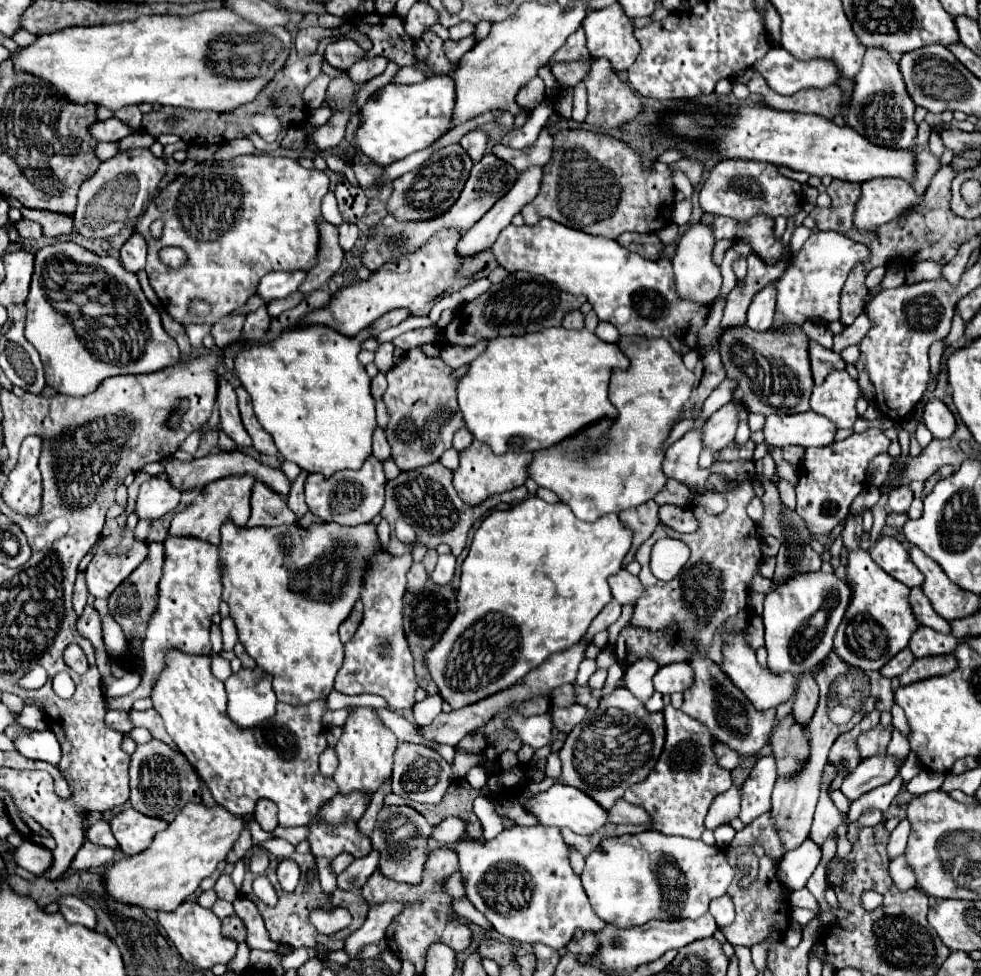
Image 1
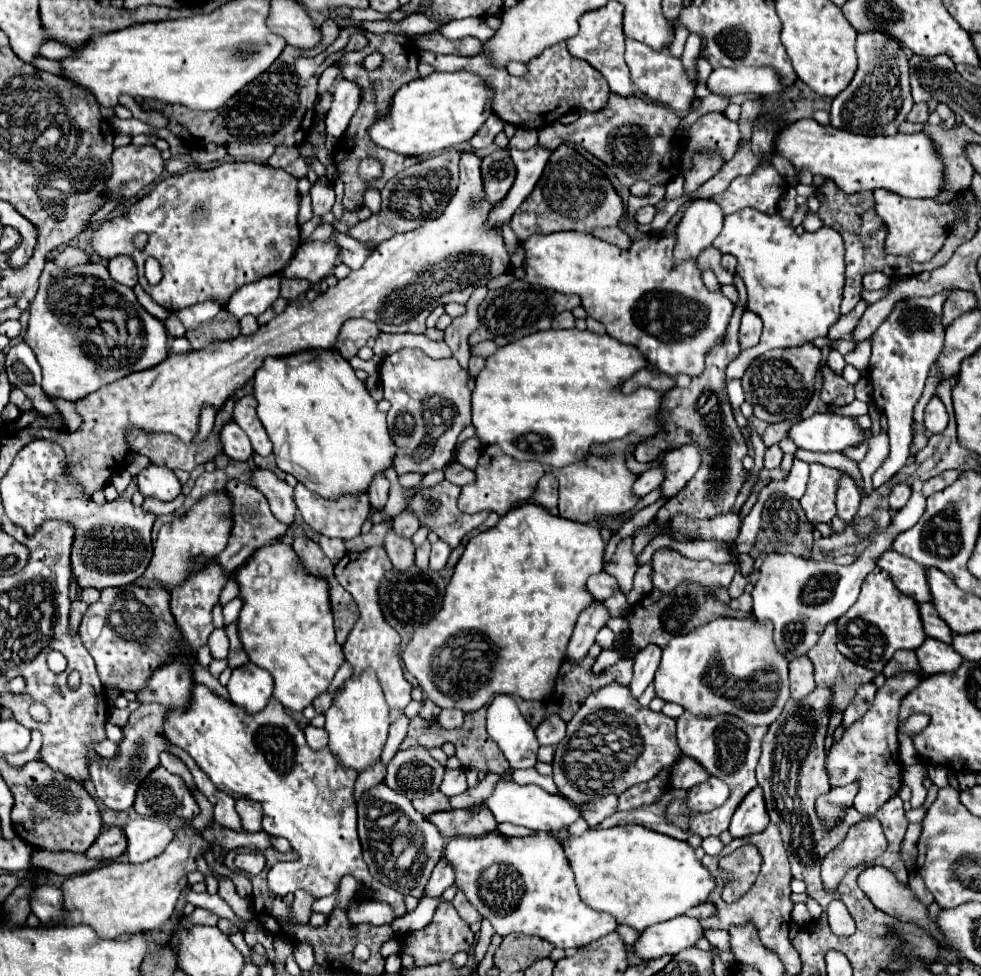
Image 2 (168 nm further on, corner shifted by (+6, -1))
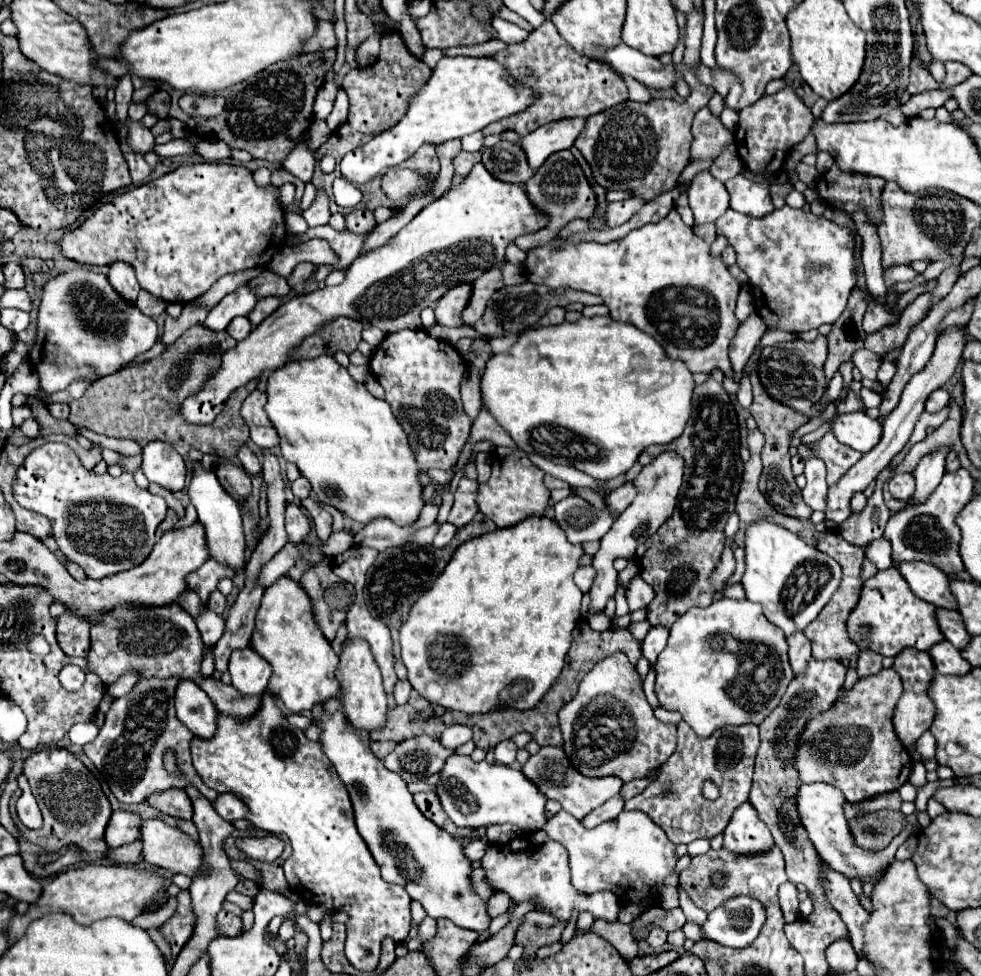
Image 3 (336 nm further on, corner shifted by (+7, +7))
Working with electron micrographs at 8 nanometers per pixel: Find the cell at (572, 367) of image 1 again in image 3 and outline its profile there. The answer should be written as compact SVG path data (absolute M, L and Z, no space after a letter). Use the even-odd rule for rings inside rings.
M593 316L593 318L579 318L577 322L563 322L559 326L547 326L547 328L535 328L535 330L525 330L517 344L511 348L511 352L507 354L495 354L491 356L491 360L487 362L485 374L481 378L481 392L483 392L483 400L485 406L489 408L489 412L493 414L493 418L497 420L499 426L503 426L511 438L517 442L517 446L525 452L533 452L539 454L555 464L569 464L597 480L609 480L609 478L617 478L621 474L625 474L639 458L639 454L651 446L651 444L669 444L671 440L677 440L683 430L685 424L691 416L691 398L693 398L693 374L691 370L685 366L685 362L681 360L671 360L665 352L665 348L661 344L657 344L655 338L651 338L649 334L645 334L643 330L625 324L625 322L617 322L611 316Z

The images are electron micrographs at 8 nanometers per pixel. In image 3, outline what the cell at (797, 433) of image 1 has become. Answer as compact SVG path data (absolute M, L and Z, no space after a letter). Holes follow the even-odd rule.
M851 412L835 418L833 432L841 444L865 454L879 444L883 436L883 426L879 424L879 420L869 418L865 412Z

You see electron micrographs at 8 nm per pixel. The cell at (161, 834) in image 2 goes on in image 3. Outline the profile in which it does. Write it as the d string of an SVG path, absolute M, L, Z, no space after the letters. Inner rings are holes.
M157 818L143 822L141 840L143 858L151 866L169 870L171 874L185 874L189 878L195 878L205 870L203 848L181 830L167 826Z

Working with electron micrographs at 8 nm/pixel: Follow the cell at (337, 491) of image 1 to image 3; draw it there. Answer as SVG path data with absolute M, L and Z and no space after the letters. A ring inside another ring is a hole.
M299 476L293 484L291 484L291 490L293 490L293 494L297 496L297 498L307 498L307 494L311 492L311 484L309 484L309 480L307 478L303 478L303 476Z

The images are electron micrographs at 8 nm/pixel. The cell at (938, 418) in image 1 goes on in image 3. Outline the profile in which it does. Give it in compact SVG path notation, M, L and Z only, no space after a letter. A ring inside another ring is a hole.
M939 388L939 390L931 392L931 396L927 398L925 410L927 410L927 412L939 412L941 408L945 408L945 406L947 406L949 398L951 398L951 396L949 396L949 392L947 392L947 390L943 390L943 388Z

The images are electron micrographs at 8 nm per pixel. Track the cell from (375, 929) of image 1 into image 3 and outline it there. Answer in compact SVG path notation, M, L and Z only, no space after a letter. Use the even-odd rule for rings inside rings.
M471 840L467 846L465 846L465 852L467 852L467 858L469 860L481 860L485 850L487 850L489 842L487 840Z

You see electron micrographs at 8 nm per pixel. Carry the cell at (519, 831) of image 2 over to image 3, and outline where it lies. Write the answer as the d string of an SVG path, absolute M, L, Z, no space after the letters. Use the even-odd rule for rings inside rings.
M561 810L545 822L543 832L567 848L571 884L585 894L611 890L613 886L621 902L653 904L665 876L669 876L677 864L675 844L671 844L665 832L639 810L621 810L615 820L605 822L593 830L583 828L579 820Z

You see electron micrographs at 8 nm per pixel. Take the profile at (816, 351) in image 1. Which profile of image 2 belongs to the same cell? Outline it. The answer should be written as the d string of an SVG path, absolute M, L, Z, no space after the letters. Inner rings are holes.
M822 366L822 402L824 404L850 404L854 400L854 386L848 384L840 374L832 372L828 366Z

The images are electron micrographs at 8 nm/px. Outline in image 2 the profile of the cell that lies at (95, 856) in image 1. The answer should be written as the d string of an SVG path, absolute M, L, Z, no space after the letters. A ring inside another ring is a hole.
M114 826L102 832L84 854L96 860L114 860L122 856L124 854L124 832L120 832L120 826Z

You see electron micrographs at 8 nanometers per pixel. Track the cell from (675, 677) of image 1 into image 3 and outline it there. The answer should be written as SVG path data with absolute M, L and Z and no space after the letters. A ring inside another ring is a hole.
M715 600L707 608L687 610L673 626L665 650L655 662L655 694L665 710L679 712L699 740L725 726L761 724L777 708L793 670L781 628L767 622L759 604Z

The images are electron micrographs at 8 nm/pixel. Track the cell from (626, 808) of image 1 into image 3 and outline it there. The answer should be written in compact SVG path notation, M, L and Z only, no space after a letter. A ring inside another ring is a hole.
M543 746L535 756L531 756L523 764L521 770L523 770L525 778L531 780L547 800L559 802L563 806L563 810L569 812L577 820L581 820L583 816L587 816L591 810L599 808L601 804L605 804L609 798L617 796L621 792L621 786L623 786L623 782L615 776L605 776L605 778L583 776L581 772L577 772L573 768L565 750L559 746Z

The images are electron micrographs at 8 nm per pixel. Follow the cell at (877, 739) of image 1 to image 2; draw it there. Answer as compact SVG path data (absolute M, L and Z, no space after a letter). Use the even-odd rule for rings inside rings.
M900 672L892 678L886 678L886 684L876 692L872 708L856 720L842 736L840 742L836 742L830 748L830 754L826 758L826 770L830 774L832 786L850 784L854 780L860 782L860 792L854 798L854 808L862 816L874 816L880 806L886 804L886 800L896 794L902 786L902 764L898 758L898 706L904 694L908 694L916 684L922 680L916 672Z

